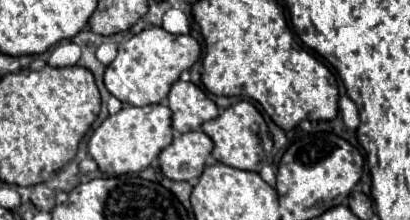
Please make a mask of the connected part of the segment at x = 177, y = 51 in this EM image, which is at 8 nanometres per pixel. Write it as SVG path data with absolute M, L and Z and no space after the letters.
M149 27L119 45L117 57L107 65L105 87L121 103L151 105L167 97L171 85L187 71L201 55L199 43L191 35L171 35L161 27Z

